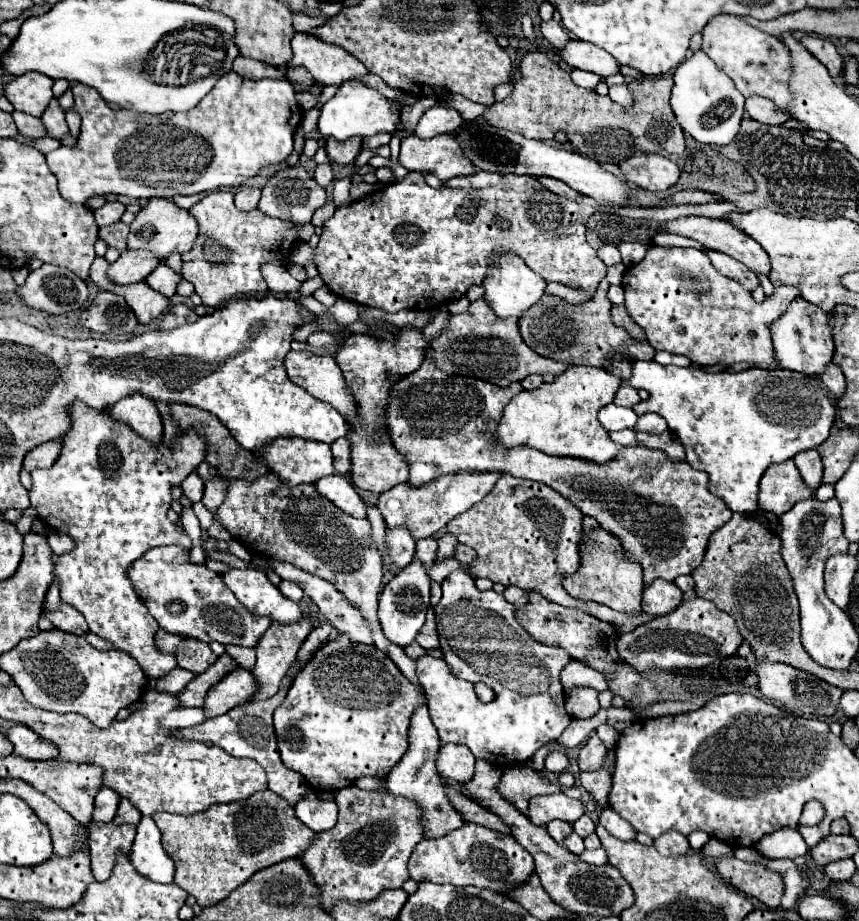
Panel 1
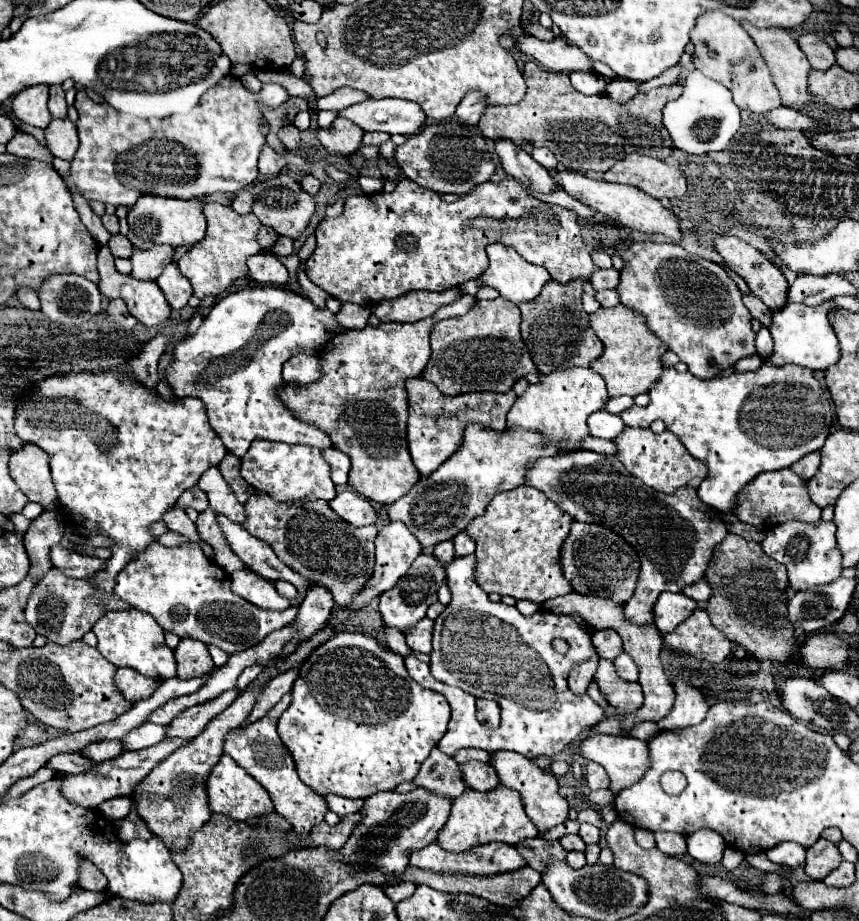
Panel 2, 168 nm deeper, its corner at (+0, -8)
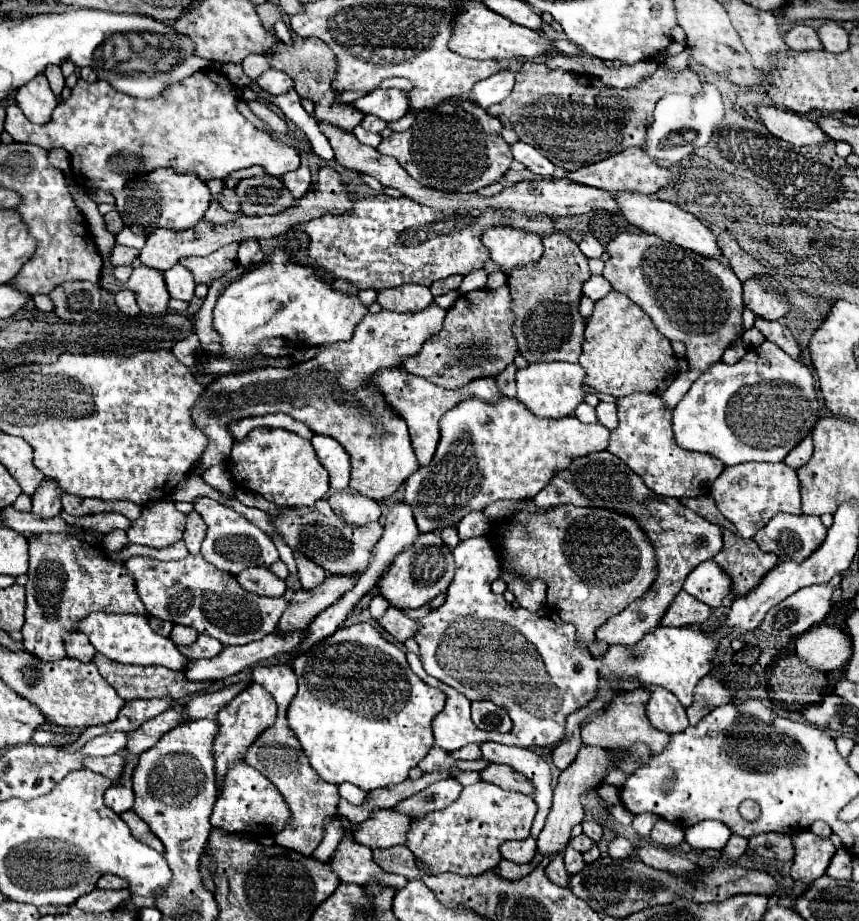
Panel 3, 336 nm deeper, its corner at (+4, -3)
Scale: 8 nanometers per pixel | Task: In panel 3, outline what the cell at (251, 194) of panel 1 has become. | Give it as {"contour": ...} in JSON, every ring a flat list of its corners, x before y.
{"contour":[[224,188,218,196,218,202,220,206,226,210,226,212,232,212,232,214,238,214,240,212,240,202,238,202,238,194,234,188]]}

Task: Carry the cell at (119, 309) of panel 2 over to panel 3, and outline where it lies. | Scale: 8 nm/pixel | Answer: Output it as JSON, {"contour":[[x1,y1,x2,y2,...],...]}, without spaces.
{"contour":[[122,290,122,292,116,294,116,306,118,306,124,314,130,314,130,316,140,314,140,308,138,308,138,304,136,304,136,298,134,298,128,290]]}

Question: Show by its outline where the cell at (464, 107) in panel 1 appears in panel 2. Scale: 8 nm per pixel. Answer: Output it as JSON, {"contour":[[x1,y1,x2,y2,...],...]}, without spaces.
{"contour":[[366,99,340,111,364,131,384,131,390,135,414,135,426,121,416,103,404,99]]}

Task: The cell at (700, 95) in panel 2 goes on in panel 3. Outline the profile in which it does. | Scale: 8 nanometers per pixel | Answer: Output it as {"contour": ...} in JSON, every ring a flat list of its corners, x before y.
{"contour":[[702,82,702,94,700,96,688,96,688,94,668,94,664,96,654,110,654,122,648,126,648,144,642,148,652,158,678,162,684,156,692,154,696,148,706,146,714,132,720,128,720,122,724,120,724,102,718,92,718,88,710,82]]}

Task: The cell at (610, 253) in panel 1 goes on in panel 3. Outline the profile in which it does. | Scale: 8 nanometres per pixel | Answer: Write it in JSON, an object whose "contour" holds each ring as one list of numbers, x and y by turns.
{"contour":[[584,238,578,246,580,246,580,250,582,250,582,254,584,254,586,258,600,258,602,252,604,252,602,244,600,244,598,240,592,240,592,238,590,238,590,240]]}

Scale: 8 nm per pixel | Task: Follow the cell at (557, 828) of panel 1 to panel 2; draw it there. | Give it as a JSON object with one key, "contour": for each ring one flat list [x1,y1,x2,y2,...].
{"contour":[[566,835,566,837,560,839,560,843,562,843,562,847,566,851,584,851,586,849,584,841,580,839,580,835]]}

